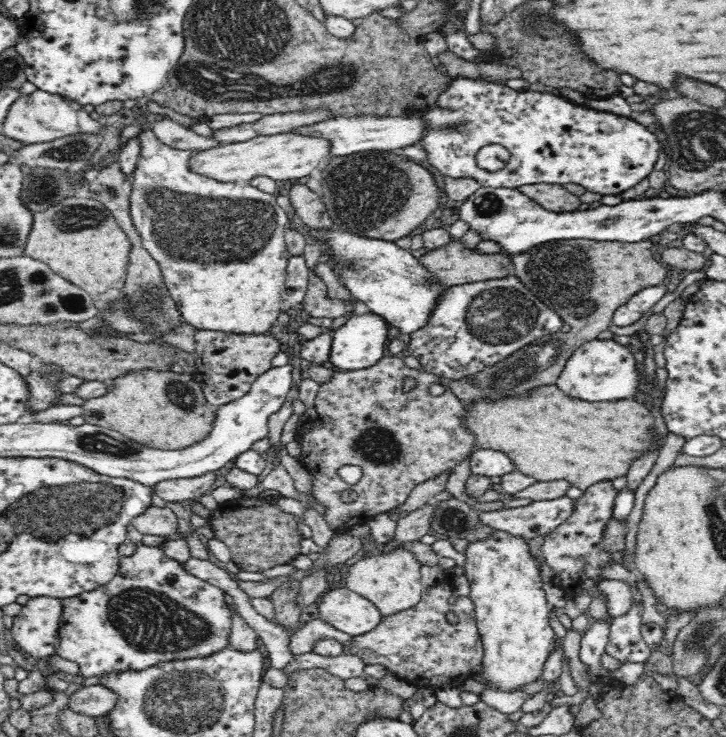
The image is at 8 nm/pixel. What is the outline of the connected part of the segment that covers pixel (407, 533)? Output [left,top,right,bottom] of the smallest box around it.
[390,502,434,545]

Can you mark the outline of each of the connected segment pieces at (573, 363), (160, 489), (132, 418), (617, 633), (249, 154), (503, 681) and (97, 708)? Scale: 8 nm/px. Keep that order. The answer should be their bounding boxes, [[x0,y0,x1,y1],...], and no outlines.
[[555,339,638,401],[152,471,218,504],[80,369,215,449],[606,600,651,663],[187,132,329,184],[461,529,555,691],[67,684,116,718]]

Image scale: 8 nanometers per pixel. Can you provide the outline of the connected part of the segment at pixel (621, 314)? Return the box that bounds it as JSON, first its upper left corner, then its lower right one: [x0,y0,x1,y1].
[611,282,667,326]

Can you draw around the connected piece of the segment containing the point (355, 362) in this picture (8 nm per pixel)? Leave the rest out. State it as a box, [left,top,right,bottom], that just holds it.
[328,312,386,372]

